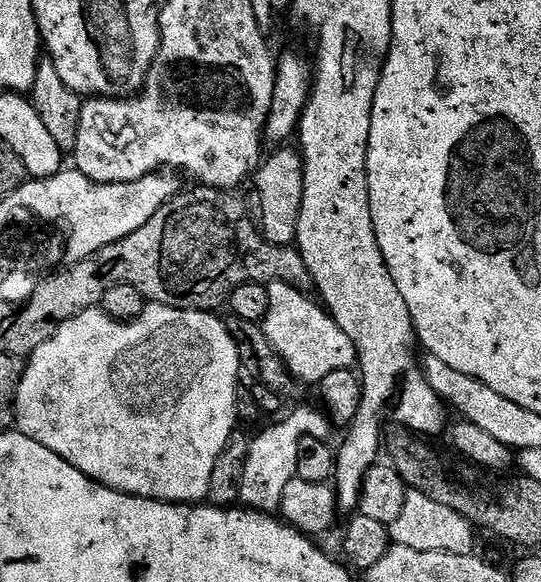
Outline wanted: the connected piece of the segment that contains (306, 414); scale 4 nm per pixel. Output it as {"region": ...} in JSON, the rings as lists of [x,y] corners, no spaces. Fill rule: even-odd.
{"region":[[[299,407],[296,411],[289,411],[279,419],[284,418],[280,423],[265,428],[259,436],[251,439],[249,457],[245,461],[245,481],[241,481],[241,503],[244,508],[278,512],[285,488],[289,486],[289,481],[297,477],[297,449],[303,438],[327,439],[333,431],[330,418],[322,410]]]}

